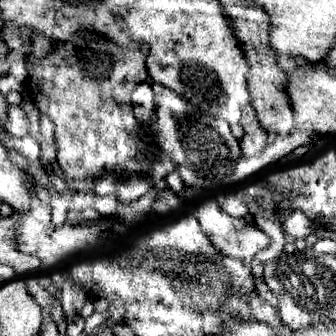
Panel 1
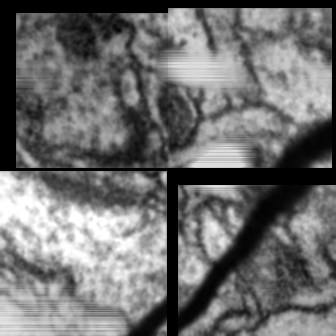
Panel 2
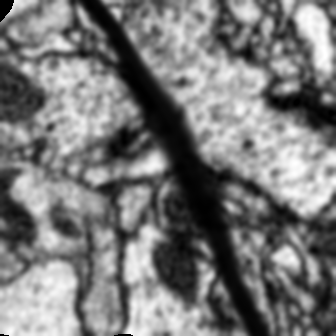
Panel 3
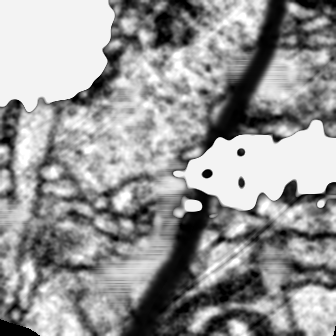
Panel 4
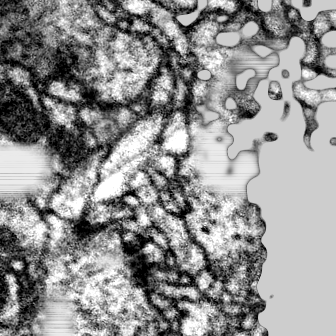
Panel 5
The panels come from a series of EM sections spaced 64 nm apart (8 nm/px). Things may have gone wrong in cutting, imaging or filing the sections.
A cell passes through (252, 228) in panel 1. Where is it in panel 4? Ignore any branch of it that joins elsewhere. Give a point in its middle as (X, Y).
(127, 201)

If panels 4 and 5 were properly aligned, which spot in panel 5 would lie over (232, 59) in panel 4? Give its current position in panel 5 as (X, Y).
(199, 90)

